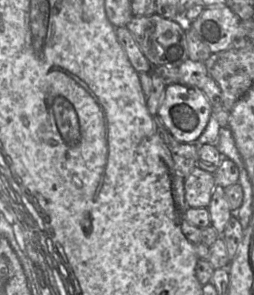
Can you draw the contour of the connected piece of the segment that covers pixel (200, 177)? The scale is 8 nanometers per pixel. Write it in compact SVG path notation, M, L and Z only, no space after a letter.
M195 167L184 181L185 205L189 208L208 207L216 185L214 173Z

